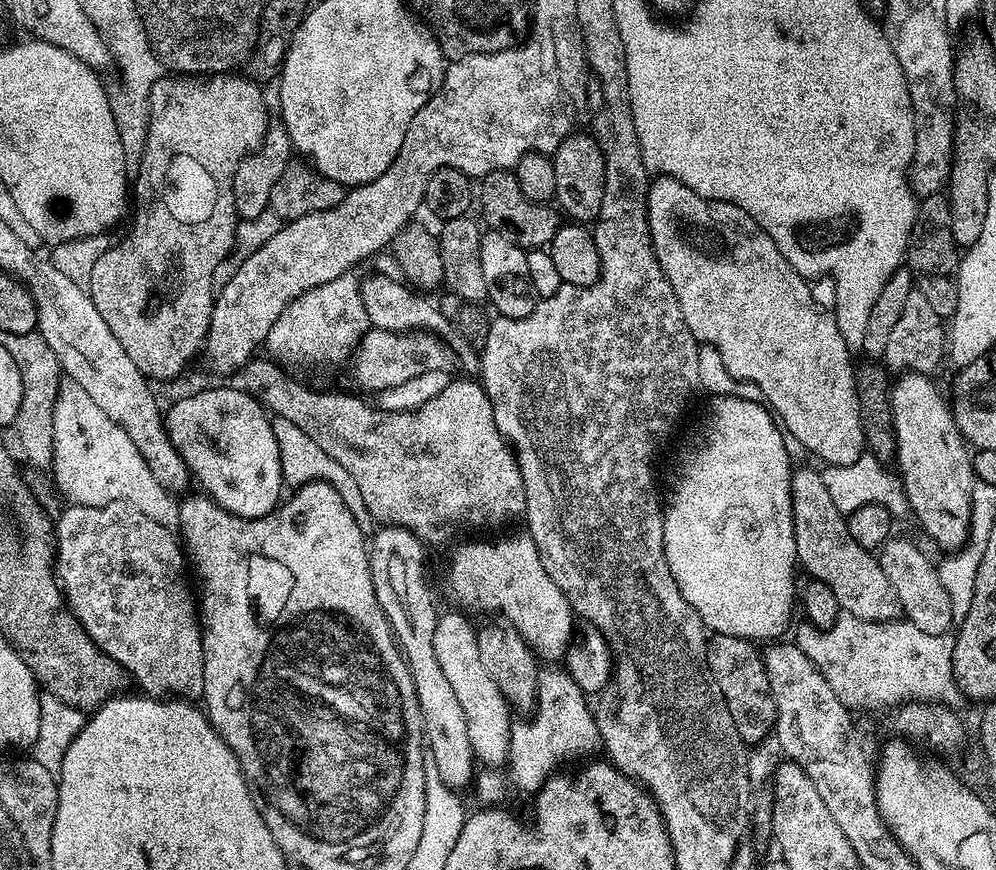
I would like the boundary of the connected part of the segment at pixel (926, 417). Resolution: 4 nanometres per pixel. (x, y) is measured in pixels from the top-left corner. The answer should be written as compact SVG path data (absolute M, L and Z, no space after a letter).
M906 372L900 380L891 385L893 412L893 434L896 436L895 467L898 469L900 483L904 485L904 495L908 501L911 515L916 515L924 532L940 548L960 548L968 540L970 526L970 494L974 477L972 457L964 435L952 417L949 401L936 389L931 375L922 372Z

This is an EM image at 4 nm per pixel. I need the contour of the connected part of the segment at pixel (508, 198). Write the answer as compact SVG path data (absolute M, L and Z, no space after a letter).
M497 170L483 177L478 188L478 204L484 207L484 216L488 219L489 229L509 236L519 248L531 250L544 248L552 243L557 228L562 223L562 216L555 207L548 204L536 204L522 190L516 181L516 173L512 170Z

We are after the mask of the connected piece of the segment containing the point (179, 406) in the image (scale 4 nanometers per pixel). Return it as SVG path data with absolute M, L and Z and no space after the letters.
M243 387L204 388L193 396L184 396L172 409L167 409L164 426L168 437L178 450L182 462L186 462L191 479L201 484L211 496L230 514L247 520L270 514L281 503L280 488L285 487L282 478L282 462L278 454L278 438L274 438L273 417L263 404L255 400Z

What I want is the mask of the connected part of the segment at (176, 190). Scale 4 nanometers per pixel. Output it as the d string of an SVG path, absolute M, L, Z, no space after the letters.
M164 74L148 95L148 131L145 132L140 152L140 168L134 173L134 200L136 217L132 220L132 233L125 240L117 239L111 248L94 262L94 270L90 274L86 291L91 296L94 306L98 306L98 314L110 326L114 338L122 342L122 350L130 354L130 362L138 366L138 370L149 381L172 380L198 353L203 349L204 341L208 339L208 327L212 317L214 303L213 272L228 259L228 251L236 244L238 217L234 206L234 174L241 162L251 152L260 149L260 144L268 132L270 117L268 104L264 101L265 89L247 75L240 74Z

